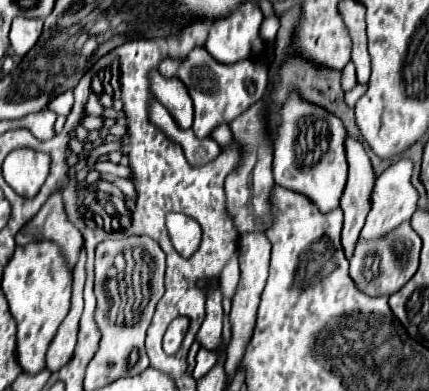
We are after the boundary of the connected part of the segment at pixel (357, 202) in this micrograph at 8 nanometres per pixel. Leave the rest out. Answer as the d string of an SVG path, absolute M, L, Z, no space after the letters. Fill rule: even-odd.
M349 137L345 143L347 163L349 163L349 179L341 197L341 209L345 213L345 225L341 233L341 243L345 249L345 257L349 259L355 251L355 241L363 229L363 221L371 211L371 189L375 187L375 173L371 169L371 161L363 149L363 145Z

